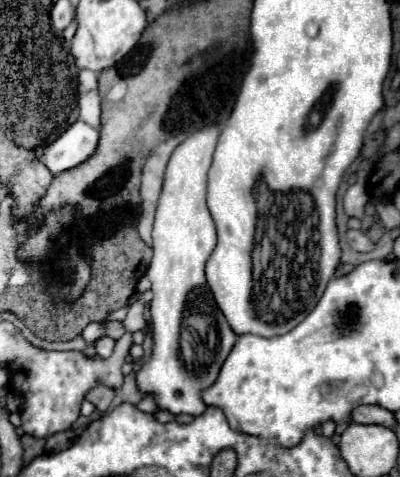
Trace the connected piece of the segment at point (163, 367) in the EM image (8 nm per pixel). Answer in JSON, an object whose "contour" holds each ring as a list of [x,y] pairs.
{"contour":[[[204,127],[190,135],[182,145],[176,147],[176,151],[170,157],[170,163],[166,167],[164,177],[164,189],[158,201],[156,209],[156,221],[152,229],[154,239],[154,255],[148,265],[148,279],[152,281],[152,293],[154,299],[150,303],[150,317],[152,317],[152,355],[150,359],[142,361],[140,369],[136,371],[136,385],[144,395],[152,395],[154,403],[172,413],[172,415],[192,415],[198,417],[208,409],[204,405],[204,399],[200,393],[212,385],[220,373],[224,359],[232,351],[232,345],[236,343],[236,333],[226,323],[224,315],[218,313],[216,318],[220,334],[220,351],[216,359],[206,369],[202,369],[198,375],[186,375],[178,353],[178,339],[180,339],[180,323],[182,323],[182,311],[186,305],[186,299],[194,287],[206,289],[204,279],[204,265],[216,247],[216,227],[212,221],[212,215],[206,207],[206,175],[212,163],[212,153],[216,147],[218,129],[216,127]]]}

